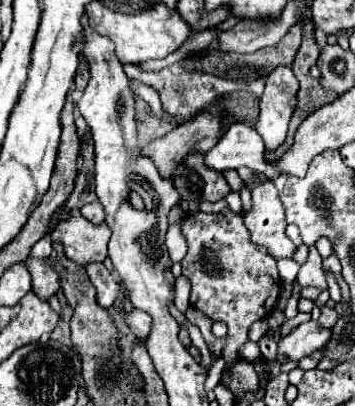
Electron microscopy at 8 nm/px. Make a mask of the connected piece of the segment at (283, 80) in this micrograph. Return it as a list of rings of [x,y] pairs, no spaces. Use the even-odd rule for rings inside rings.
[[[278,65],[266,77],[266,89],[260,97],[260,117],[256,131],[262,135],[266,149],[276,149],[288,133],[288,123],[294,115],[292,99],[298,95],[298,81],[292,67]]]

